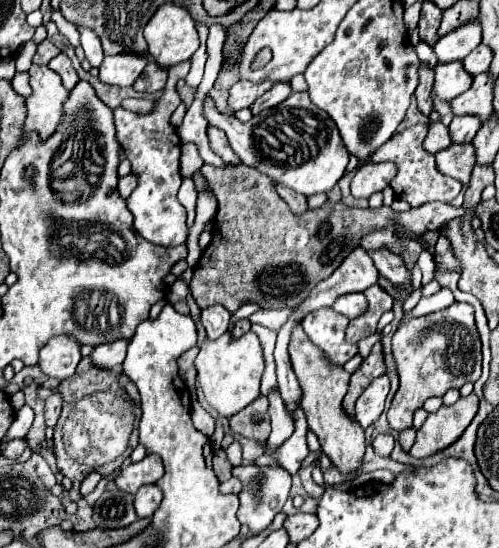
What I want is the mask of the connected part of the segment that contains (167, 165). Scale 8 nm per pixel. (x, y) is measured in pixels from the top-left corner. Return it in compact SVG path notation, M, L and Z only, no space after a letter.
M182 61L168 69L168 83L162 89L162 97L156 99L154 109L150 113L132 113L124 107L114 109L116 123L116 139L122 145L124 157L130 159L132 171L138 173L138 187L126 199L128 209L134 215L134 229L148 241L164 247L174 247L186 241L186 209L178 201L178 189L182 183L180 175L180 153L182 141L176 133L176 127L170 123L174 109L180 105L180 95L176 93L176 83L184 79L190 71L190 61Z

